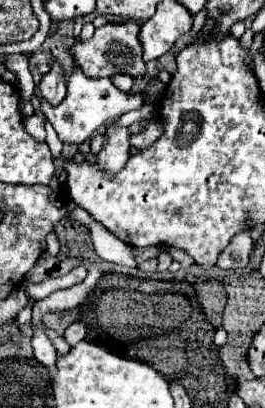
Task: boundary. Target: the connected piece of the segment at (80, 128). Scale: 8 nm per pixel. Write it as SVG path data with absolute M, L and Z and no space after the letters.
M77 66L73 68L73 74L67 84L67 96L59 106L49 106L41 98L41 112L47 116L47 120L53 124L55 132L59 134L61 142L69 144L83 144L87 138L91 138L101 126L109 124L111 120L119 118L121 114L135 110L143 104L143 98L139 94L125 94L121 90L115 90L113 82L109 78L85 78Z

